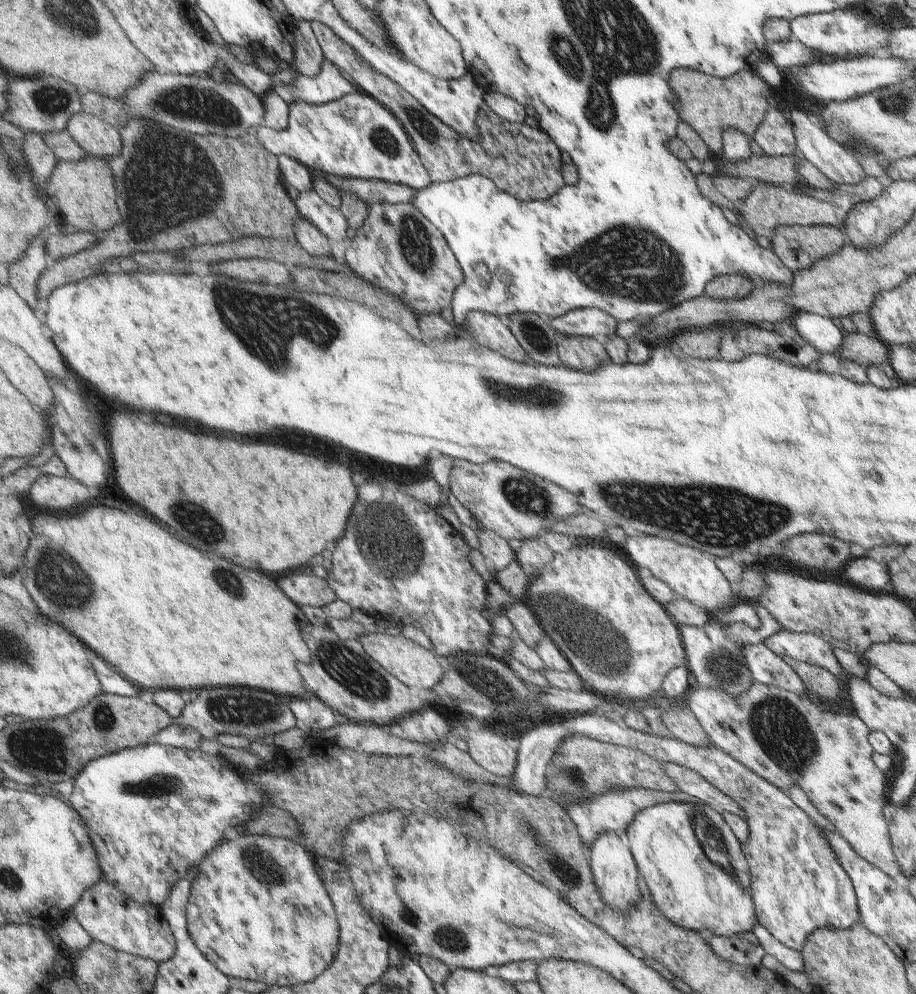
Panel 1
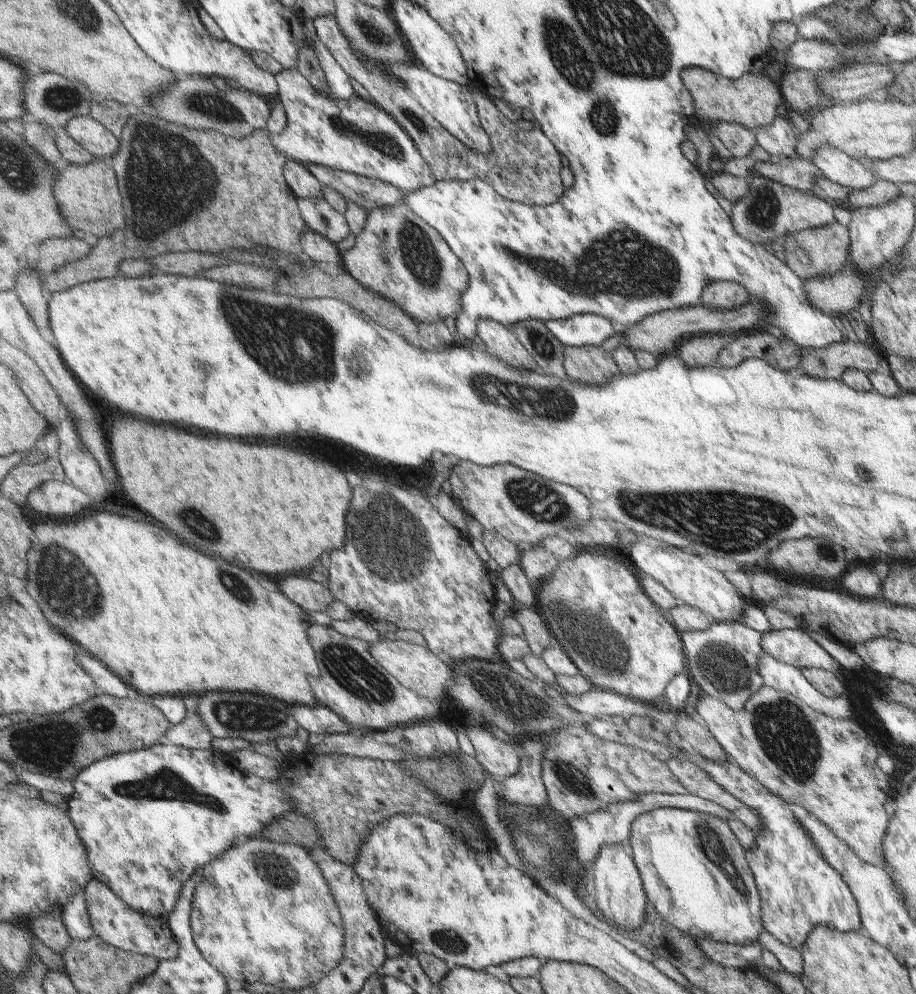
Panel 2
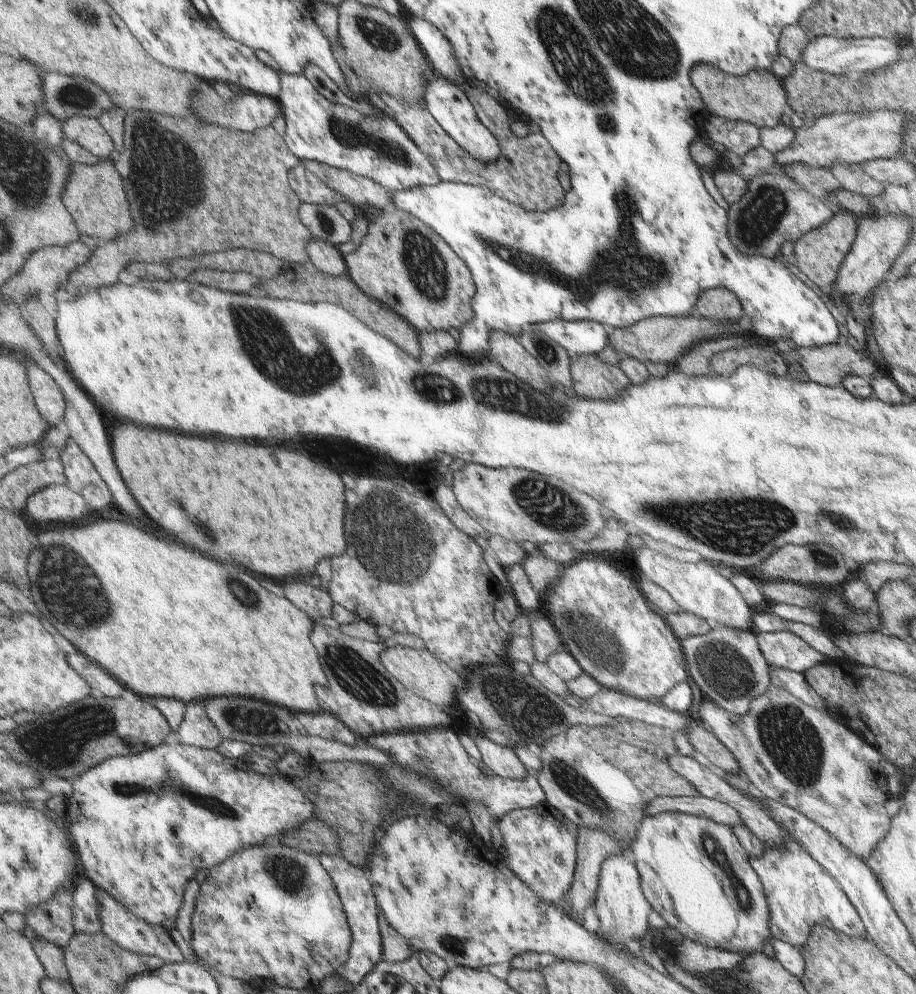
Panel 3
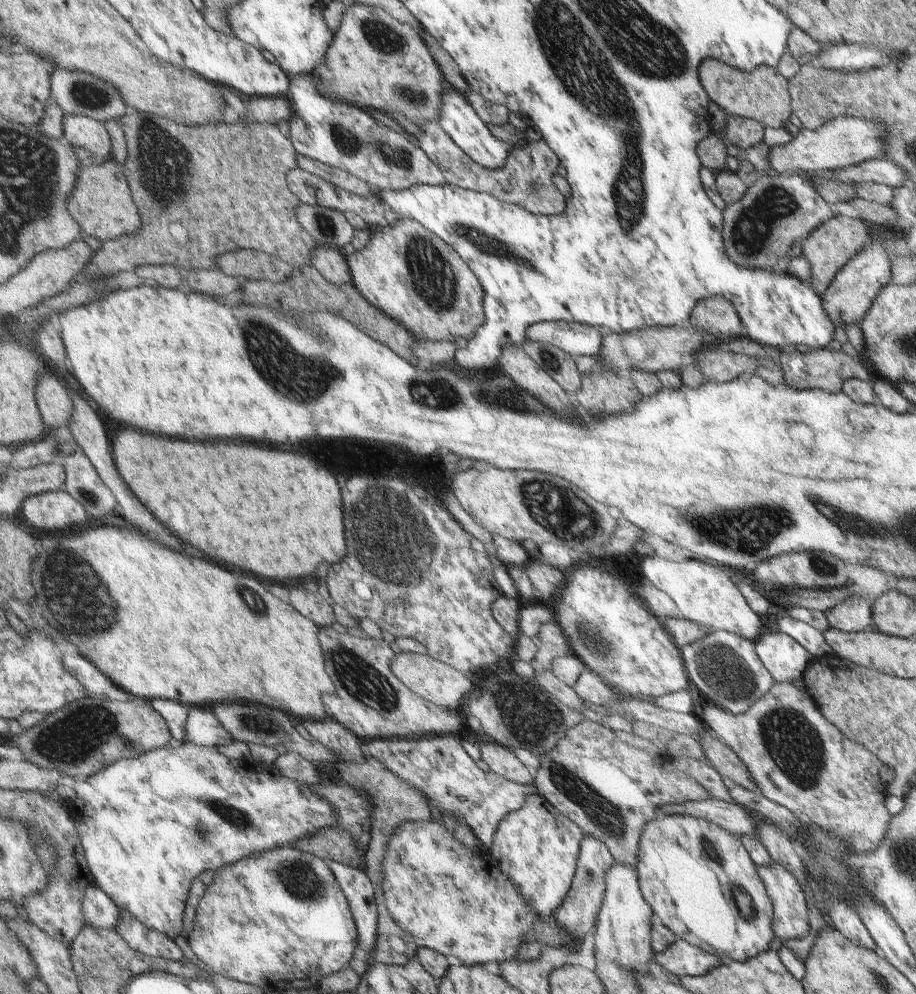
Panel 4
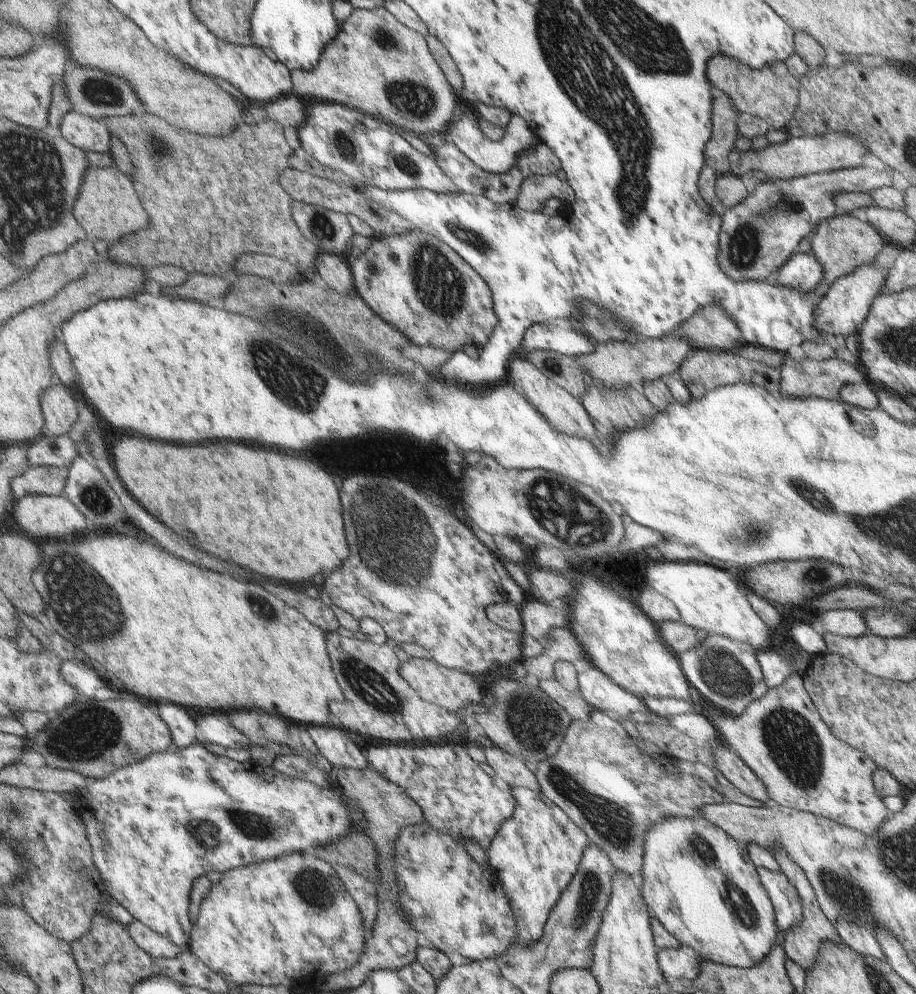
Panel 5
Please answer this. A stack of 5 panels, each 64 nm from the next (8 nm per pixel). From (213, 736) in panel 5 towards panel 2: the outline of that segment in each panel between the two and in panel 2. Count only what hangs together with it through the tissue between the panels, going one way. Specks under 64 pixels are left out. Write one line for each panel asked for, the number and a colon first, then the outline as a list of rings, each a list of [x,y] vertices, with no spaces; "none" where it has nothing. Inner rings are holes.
2: [[[185,694],[183,698],[185,698],[185,706],[189,706],[189,714],[181,724],[173,724],[171,730],[167,730],[165,742],[171,746],[183,746],[191,750],[211,750],[213,736],[205,728],[199,714],[195,712],[199,694]]]
3: [[[191,702],[187,704],[187,716],[181,728],[171,734],[171,742],[179,742],[185,746],[197,746],[205,750],[215,750],[221,746],[223,734],[213,724],[213,720],[207,720],[207,714],[203,710],[203,702]]]
4: [[[191,706],[189,710],[189,724],[187,724],[187,738],[183,742],[197,744],[197,746],[229,746],[233,744],[235,736],[215,718],[209,708],[203,706]]]

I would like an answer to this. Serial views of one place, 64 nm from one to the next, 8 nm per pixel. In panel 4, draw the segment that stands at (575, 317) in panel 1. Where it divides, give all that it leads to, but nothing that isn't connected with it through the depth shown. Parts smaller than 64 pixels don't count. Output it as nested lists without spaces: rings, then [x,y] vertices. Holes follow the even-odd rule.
[[[539,322],[529,326],[529,340],[547,342],[561,348],[567,358],[597,356],[603,348],[603,330],[577,322]]]

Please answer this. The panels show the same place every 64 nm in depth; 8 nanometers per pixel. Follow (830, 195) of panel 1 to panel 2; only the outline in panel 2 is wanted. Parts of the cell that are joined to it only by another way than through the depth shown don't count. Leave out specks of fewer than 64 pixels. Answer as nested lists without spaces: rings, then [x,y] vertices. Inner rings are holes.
[[[875,178],[867,188],[851,188],[847,190],[843,200],[835,200],[835,202],[839,202],[847,210],[853,210],[857,206],[877,206],[893,198],[897,194],[897,188],[899,186]]]

